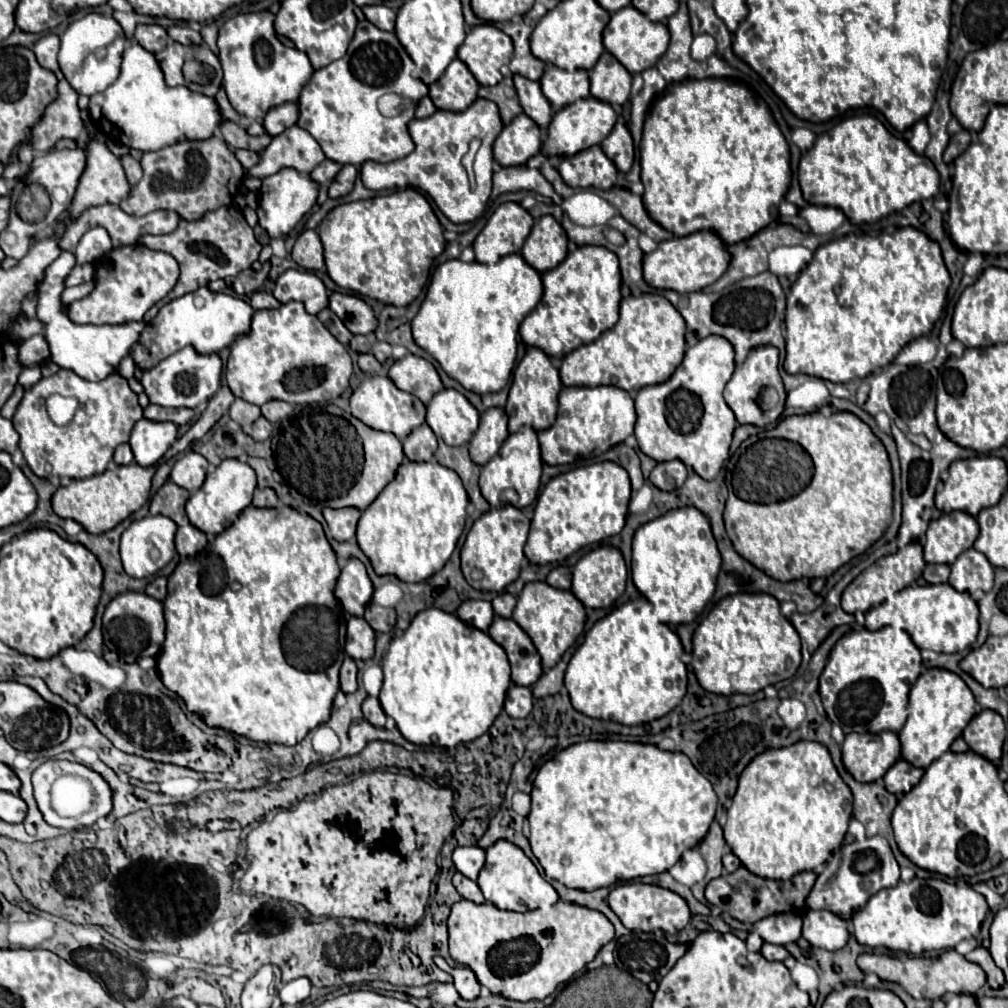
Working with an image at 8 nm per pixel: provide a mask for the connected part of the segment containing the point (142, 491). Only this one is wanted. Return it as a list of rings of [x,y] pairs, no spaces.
[[[132,462],[126,466],[116,466],[86,480],[70,480],[70,484],[60,486],[54,492],[52,508],[60,518],[72,518],[80,522],[90,534],[108,532],[132,512],[142,508],[142,504],[150,496],[150,480],[156,468],[158,466],[140,466],[138,462]]]

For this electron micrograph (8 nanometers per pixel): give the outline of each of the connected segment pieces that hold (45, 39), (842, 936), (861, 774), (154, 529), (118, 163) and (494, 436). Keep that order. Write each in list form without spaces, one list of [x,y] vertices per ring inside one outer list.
[[[44,34],[34,44],[34,54],[38,58],[38,64],[46,70],[56,72],[58,70],[58,50],[60,50],[60,38],[56,34]]]
[[[808,910],[804,914],[802,936],[816,948],[824,950],[842,950],[852,932],[848,928],[848,920],[834,916],[830,910]]]
[[[896,732],[846,734],[842,742],[842,762],[858,782],[874,782],[900,760],[900,740]]]
[[[146,516],[142,520],[132,522],[124,530],[122,540],[120,540],[120,556],[122,556],[126,574],[132,578],[148,578],[156,574],[160,568],[164,568],[176,552],[174,534],[176,534],[176,524],[166,516]]]
[[[104,134],[90,138],[84,146],[84,152],[86,152],[86,168],[80,176],[74,200],[68,208],[70,216],[78,216],[78,212],[86,212],[86,208],[92,208],[94,204],[120,204],[120,200],[128,198],[130,194],[130,184],[126,182],[122,160],[108,150]]]
[[[488,408],[480,418],[480,428],[470,440],[470,456],[476,464],[486,464],[508,438],[508,416],[502,408]]]

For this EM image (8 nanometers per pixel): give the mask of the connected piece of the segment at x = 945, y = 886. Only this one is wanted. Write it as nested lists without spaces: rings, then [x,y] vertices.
[[[942,878],[898,882],[894,888],[880,890],[868,904],[850,918],[854,936],[864,946],[886,946],[890,950],[904,950],[922,954],[924,950],[950,950],[960,940],[972,938],[986,918],[988,904],[982,894],[970,886],[950,884]]]

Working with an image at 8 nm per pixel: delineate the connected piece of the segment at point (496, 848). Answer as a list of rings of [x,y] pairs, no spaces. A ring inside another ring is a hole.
[[[496,840],[490,848],[486,848],[486,864],[480,870],[476,882],[484,898],[502,910],[526,912],[546,904],[556,904],[560,900],[552,884],[538,874],[534,862],[516,844],[510,844],[508,840]]]

